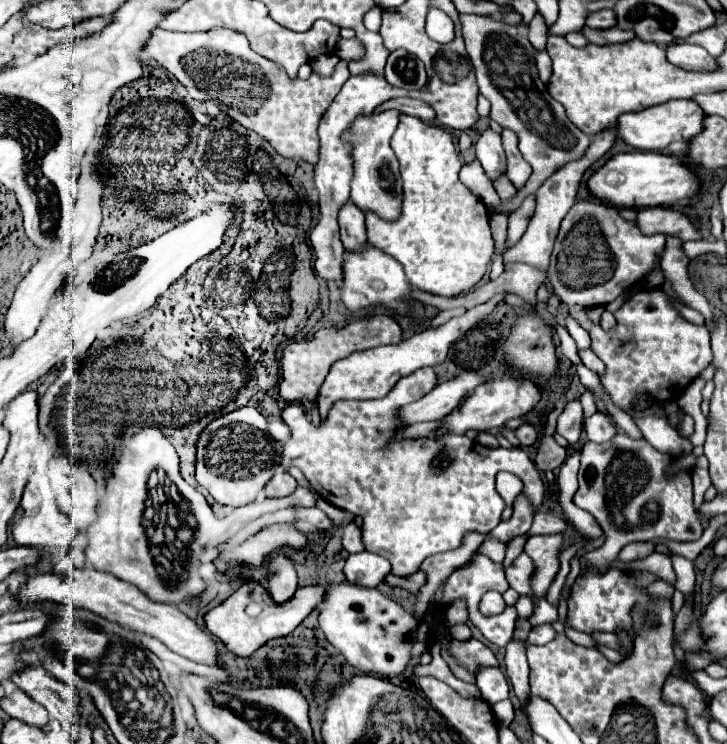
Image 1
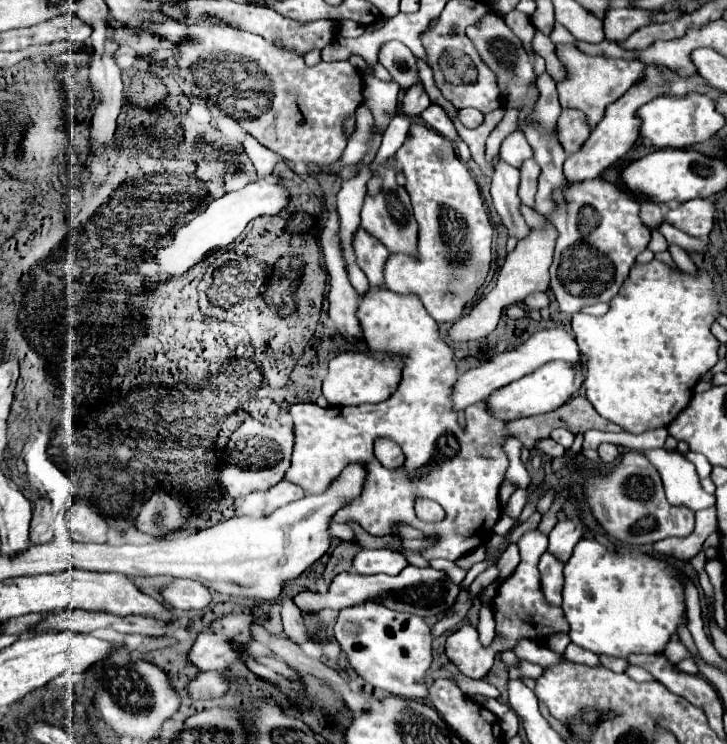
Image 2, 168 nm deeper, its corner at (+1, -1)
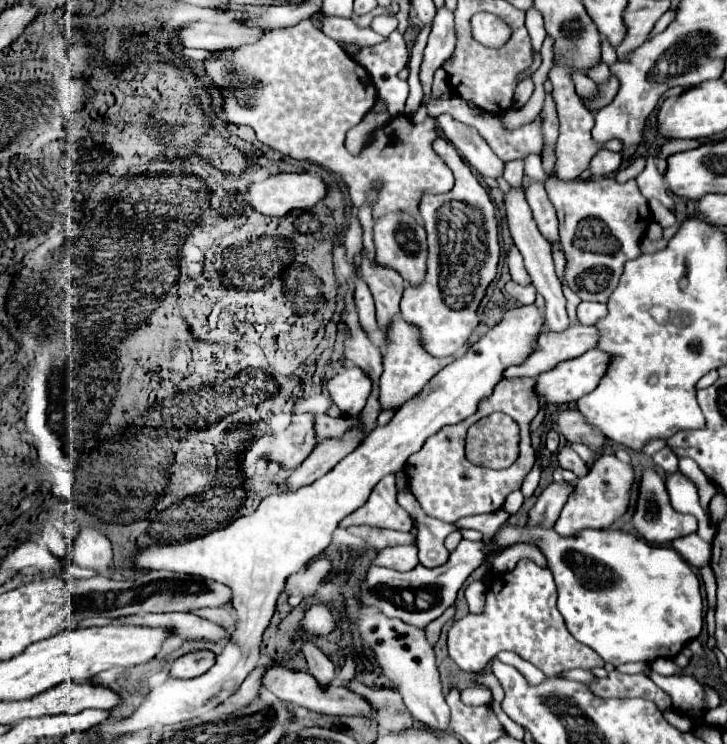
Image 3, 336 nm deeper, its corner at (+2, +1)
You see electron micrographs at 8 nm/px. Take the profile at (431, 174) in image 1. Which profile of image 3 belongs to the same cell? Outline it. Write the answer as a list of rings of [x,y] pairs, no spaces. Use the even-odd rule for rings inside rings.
[[[444,137],[434,141],[436,153],[448,163],[456,177],[456,185],[450,193],[446,195],[424,195],[420,201],[420,213],[426,223],[426,233],[428,233],[428,273],[422,285],[418,287],[406,287],[400,309],[402,309],[402,319],[406,323],[416,325],[420,331],[422,347],[434,355],[434,357],[452,357],[456,355],[470,339],[472,331],[476,329],[478,321],[478,305],[486,295],[488,285],[494,281],[496,271],[498,271],[498,261],[500,261],[500,243],[498,243],[498,217],[496,217],[496,205],[492,203],[488,191],[480,185],[476,175],[470,171],[466,161],[458,155],[458,151],[446,141]]]

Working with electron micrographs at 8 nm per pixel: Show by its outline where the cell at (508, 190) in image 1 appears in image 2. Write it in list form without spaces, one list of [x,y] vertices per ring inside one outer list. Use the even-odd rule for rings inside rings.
[[[519,207],[519,211],[521,211],[521,215],[523,215],[523,219],[525,219],[525,223],[529,225],[529,227],[541,227],[543,225],[543,215],[539,215],[539,213],[535,213],[531,207]]]

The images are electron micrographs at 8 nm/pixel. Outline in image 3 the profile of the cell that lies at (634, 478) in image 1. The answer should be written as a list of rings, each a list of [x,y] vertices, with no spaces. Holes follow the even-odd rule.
[[[644,469],[644,473],[642,473],[642,483],[640,483],[640,493],[638,493],[638,507],[636,507],[636,513],[632,517],[632,525],[638,529],[638,533],[646,541],[656,543],[656,545],[668,545],[670,541],[674,541],[678,537],[684,537],[684,535],[690,535],[698,529],[698,521],[694,521],[694,517],[678,513],[670,505],[664,481],[654,469]]]

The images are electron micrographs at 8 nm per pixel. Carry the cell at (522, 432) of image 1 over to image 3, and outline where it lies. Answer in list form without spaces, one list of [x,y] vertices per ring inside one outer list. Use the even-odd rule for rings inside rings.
[[[564,445],[558,449],[558,463],[562,469],[570,469],[578,479],[588,475],[588,471],[590,471],[590,467],[578,457],[576,451],[570,449],[570,445]]]

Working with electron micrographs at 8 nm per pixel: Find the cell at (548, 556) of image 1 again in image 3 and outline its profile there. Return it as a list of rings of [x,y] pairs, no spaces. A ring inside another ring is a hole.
[[[602,455],[590,469],[590,475],[578,480],[576,491],[560,512],[554,529],[562,536],[572,536],[582,529],[610,527],[630,507],[630,489],[634,485],[634,471],[630,465],[618,461],[614,455]]]

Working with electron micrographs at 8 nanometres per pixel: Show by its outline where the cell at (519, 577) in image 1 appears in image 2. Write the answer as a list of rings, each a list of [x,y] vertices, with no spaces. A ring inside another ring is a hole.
[[[543,553],[539,559],[541,573],[541,591],[551,607],[561,607],[561,591],[563,591],[563,563],[557,561],[551,553]]]

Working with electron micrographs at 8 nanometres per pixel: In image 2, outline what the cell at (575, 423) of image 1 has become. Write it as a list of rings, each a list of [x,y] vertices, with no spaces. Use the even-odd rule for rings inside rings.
[[[555,429],[555,431],[551,431],[551,439],[555,439],[557,443],[561,443],[565,449],[569,449],[571,445],[573,445],[573,435],[571,435],[571,431],[567,431],[567,429]]]

